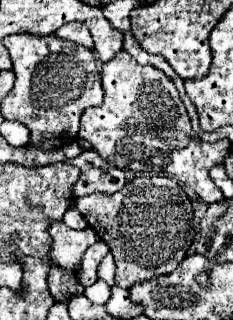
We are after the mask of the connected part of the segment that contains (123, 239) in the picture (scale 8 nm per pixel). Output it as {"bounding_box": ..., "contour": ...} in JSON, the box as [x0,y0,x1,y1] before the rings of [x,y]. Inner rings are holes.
{"bounding_box":[76,178,196,290],"contour":[[[136,178],[120,192],[82,196],[76,200],[76,208],[88,220],[88,226],[110,246],[116,265],[115,284],[124,290],[132,288],[132,284],[144,284],[144,280],[174,272],[188,256],[196,234],[192,204],[180,186],[156,188]]]}

